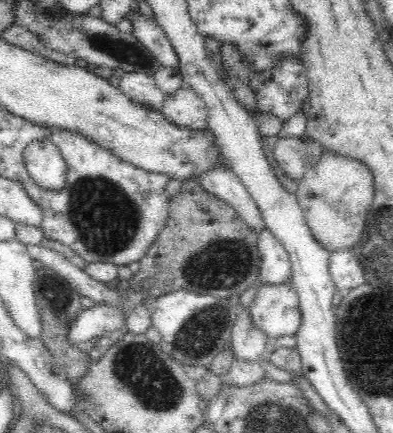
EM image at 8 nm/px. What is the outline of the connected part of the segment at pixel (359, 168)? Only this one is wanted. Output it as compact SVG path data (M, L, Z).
M324 149L319 162L307 170L295 193L313 237L329 253L359 244L365 234L374 194L374 176L368 166L328 149Z

